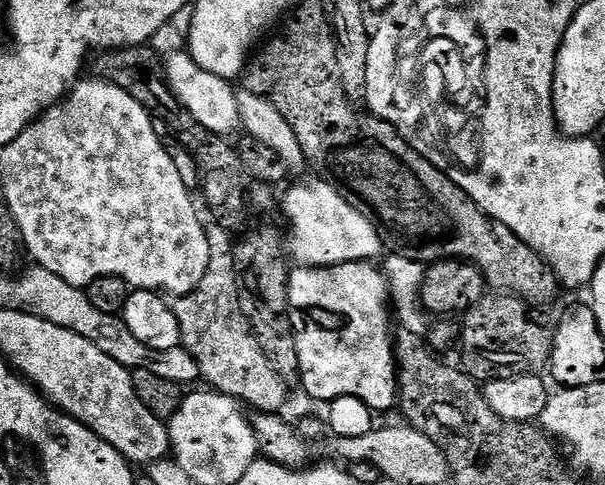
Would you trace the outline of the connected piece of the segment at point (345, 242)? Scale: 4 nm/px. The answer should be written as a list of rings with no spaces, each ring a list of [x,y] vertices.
[[[316,178],[313,184],[294,185],[284,196],[284,212],[292,227],[290,256],[299,267],[332,268],[336,264],[372,262],[382,252],[380,235],[370,218],[362,218],[334,185],[323,178]]]

